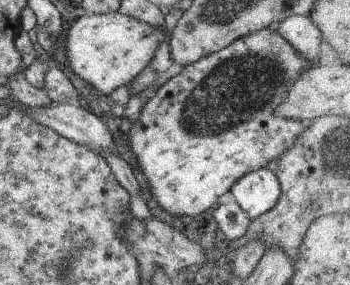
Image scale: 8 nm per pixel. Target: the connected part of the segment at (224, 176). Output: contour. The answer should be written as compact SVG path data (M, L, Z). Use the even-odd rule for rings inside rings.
M264 28L237 38L220 52L208 54L170 78L151 95L130 129L130 148L145 174L150 191L162 209L171 215L198 216L228 198L234 182L248 172L278 160L304 132L306 123L276 116L276 106L286 98L290 86L310 62L302 58L278 31Z

